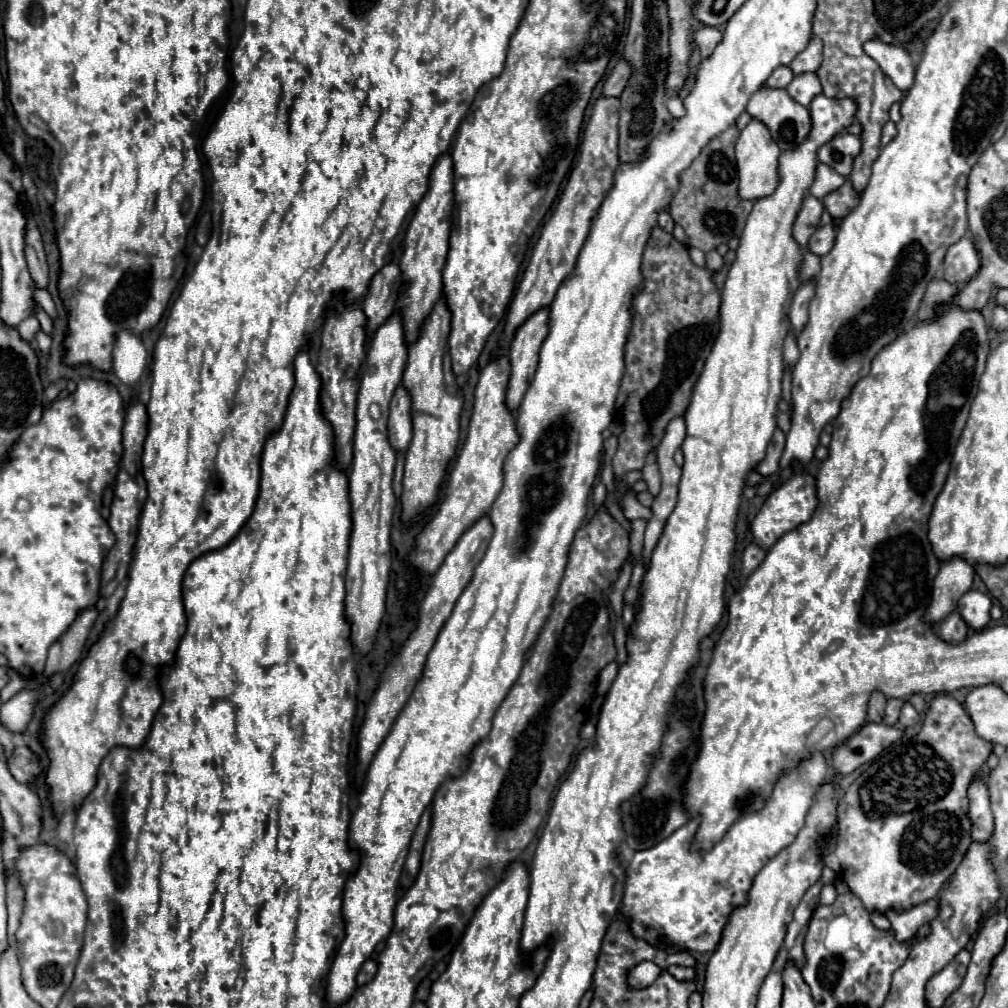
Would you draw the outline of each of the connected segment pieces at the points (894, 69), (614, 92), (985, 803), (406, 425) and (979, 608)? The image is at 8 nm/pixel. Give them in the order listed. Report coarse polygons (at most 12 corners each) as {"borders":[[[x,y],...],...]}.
{"borders":[[[870,39],[862,49],[898,89],[912,87],[916,61],[904,47]],[[622,61],[606,79],[602,95],[620,97],[630,69]],[[986,783],[970,785],[972,839],[988,843],[994,833]],[[404,385],[390,401],[392,447],[406,451],[412,439],[412,401]],[[976,589],[958,601],[960,615],[976,631],[990,623],[992,599]]]}

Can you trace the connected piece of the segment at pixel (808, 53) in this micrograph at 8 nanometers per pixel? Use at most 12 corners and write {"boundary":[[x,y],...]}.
{"boundary":[[822,39],[808,47],[790,63],[800,73],[816,71],[822,63]]}

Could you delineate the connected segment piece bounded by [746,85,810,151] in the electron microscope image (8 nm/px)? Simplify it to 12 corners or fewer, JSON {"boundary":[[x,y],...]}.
{"boundary":[[760,87],[746,111],[782,151],[808,135],[810,113],[786,89]]}

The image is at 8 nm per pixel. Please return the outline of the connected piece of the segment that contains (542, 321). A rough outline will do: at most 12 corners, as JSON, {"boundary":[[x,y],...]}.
{"boundary":[[548,309],[518,327],[510,343],[506,407],[516,411],[548,335]]}

